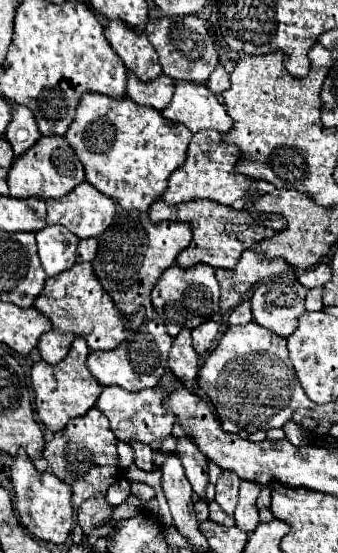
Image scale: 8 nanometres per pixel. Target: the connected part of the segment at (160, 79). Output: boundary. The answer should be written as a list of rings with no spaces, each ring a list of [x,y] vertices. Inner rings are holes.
[[[127,70],[127,96],[137,104],[147,104],[157,110],[163,110],[171,102],[171,78],[161,74],[149,82],[137,80],[137,76]]]

